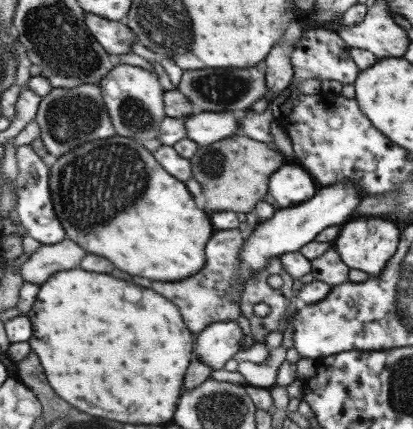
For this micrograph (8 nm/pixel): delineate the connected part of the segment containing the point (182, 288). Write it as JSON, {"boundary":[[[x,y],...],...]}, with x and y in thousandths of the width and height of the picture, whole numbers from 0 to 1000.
{"boundary":[[[574,531],[530,538],[506,557],[496,594],[496,622],[477,641],[462,641],[458,650],[438,650],[438,660],[366,660],[366,674],[419,702],[433,725],[443,730],[443,744],[453,762],[467,776],[484,776],[504,758],[540,748],[574,751],[586,725],[581,697],[591,667],[576,662],[576,622],[581,622],[581,590],[591,571],[596,534]]]}

